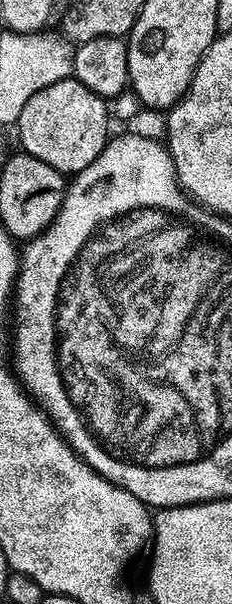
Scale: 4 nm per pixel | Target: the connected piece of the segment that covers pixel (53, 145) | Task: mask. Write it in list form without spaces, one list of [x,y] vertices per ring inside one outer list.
[[[68,78],[53,82],[53,86],[37,90],[33,98],[25,102],[25,110],[21,110],[17,125],[19,144],[23,147],[20,149],[26,155],[53,166],[53,170],[58,172],[80,172],[93,162],[93,158],[97,158],[97,154],[101,154],[101,150],[105,150],[109,139],[107,116],[109,118],[108,101],[79,80]]]

